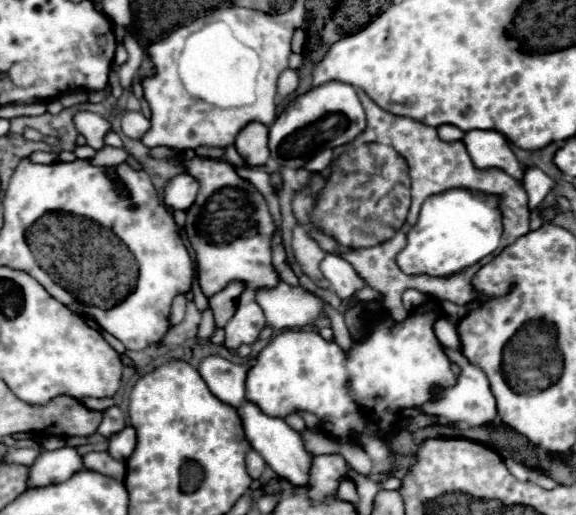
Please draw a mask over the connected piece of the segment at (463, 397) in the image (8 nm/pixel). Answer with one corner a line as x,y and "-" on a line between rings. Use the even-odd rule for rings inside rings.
445,348
445,352
447,352
447,356
449,356
455,364
459,364
459,368
461,368
461,374
459,374
455,386
445,388
445,390
441,392
441,396
437,396
433,402
427,402
418,408
404,409
401,411
401,416
413,417
420,413
443,416
443,418
447,418
449,422
455,422
455,424
462,429
485,426
485,424
493,422
493,420
497,418
497,408
495,408
495,398
493,398
493,394
491,394
491,390
489,390
489,380
487,380
487,376
483,374
483,370
477,368
477,366
473,366
473,364
469,364
467,358
461,356
457,350

